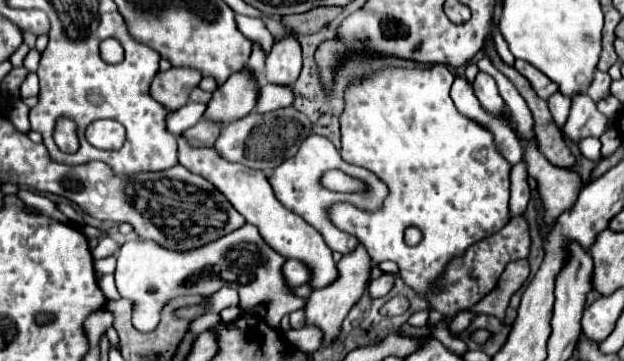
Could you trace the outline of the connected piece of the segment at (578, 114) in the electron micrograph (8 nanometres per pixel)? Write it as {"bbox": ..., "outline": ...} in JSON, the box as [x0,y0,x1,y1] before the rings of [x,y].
{"bbox":[561,93,607,143],"outline":[[[583,93],[571,99],[571,113],[561,131],[571,141],[579,143],[585,137],[601,137],[601,133],[605,131],[605,125],[607,125],[607,117],[599,113],[591,97]]]}

